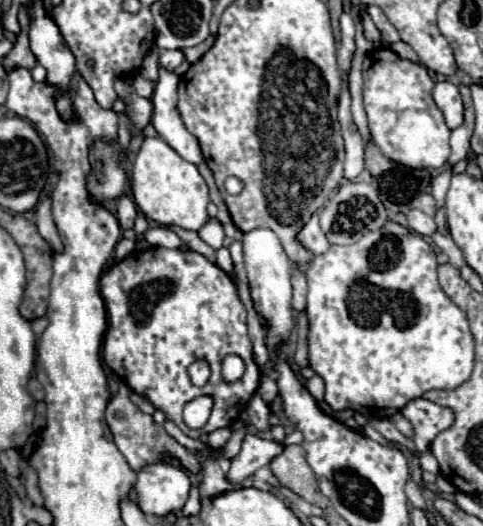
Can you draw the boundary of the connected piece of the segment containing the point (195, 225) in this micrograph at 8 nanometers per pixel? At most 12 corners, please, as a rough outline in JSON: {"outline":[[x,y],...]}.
{"outline":[[162,138],[132,166],[136,206],[158,224],[200,230],[208,186]]}

